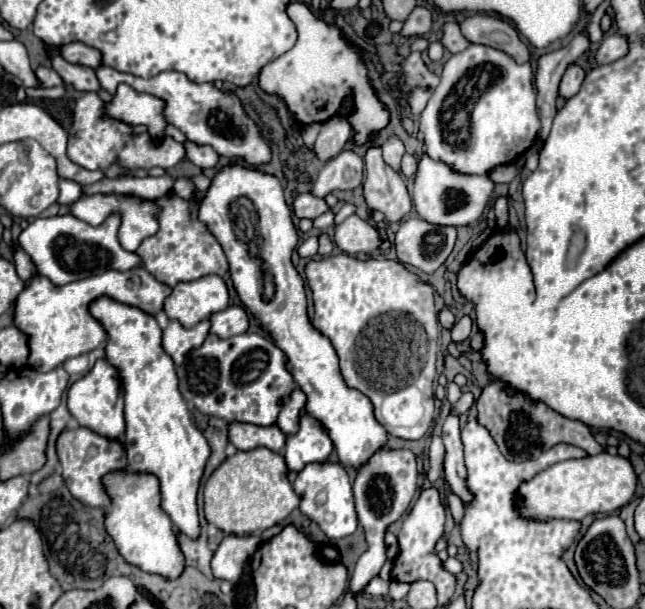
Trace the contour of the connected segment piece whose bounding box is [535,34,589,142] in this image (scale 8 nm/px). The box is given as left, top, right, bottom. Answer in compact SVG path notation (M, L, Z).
M577 34L569 46L549 52L541 56L537 74L535 74L535 86L537 86L537 112L541 118L541 132L539 140L545 142L551 130L551 122L557 114L557 90L561 76L567 66L571 66L585 50L589 48L589 38L583 34Z

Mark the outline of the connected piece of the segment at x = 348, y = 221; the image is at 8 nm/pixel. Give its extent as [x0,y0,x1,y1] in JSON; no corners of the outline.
[333,216,379,254]

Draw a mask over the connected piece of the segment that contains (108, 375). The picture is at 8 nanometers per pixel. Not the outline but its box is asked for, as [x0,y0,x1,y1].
[67,360,125,440]

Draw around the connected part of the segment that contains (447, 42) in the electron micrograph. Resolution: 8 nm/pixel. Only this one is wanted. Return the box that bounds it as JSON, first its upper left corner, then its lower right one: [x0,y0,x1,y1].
[441,22,469,54]

